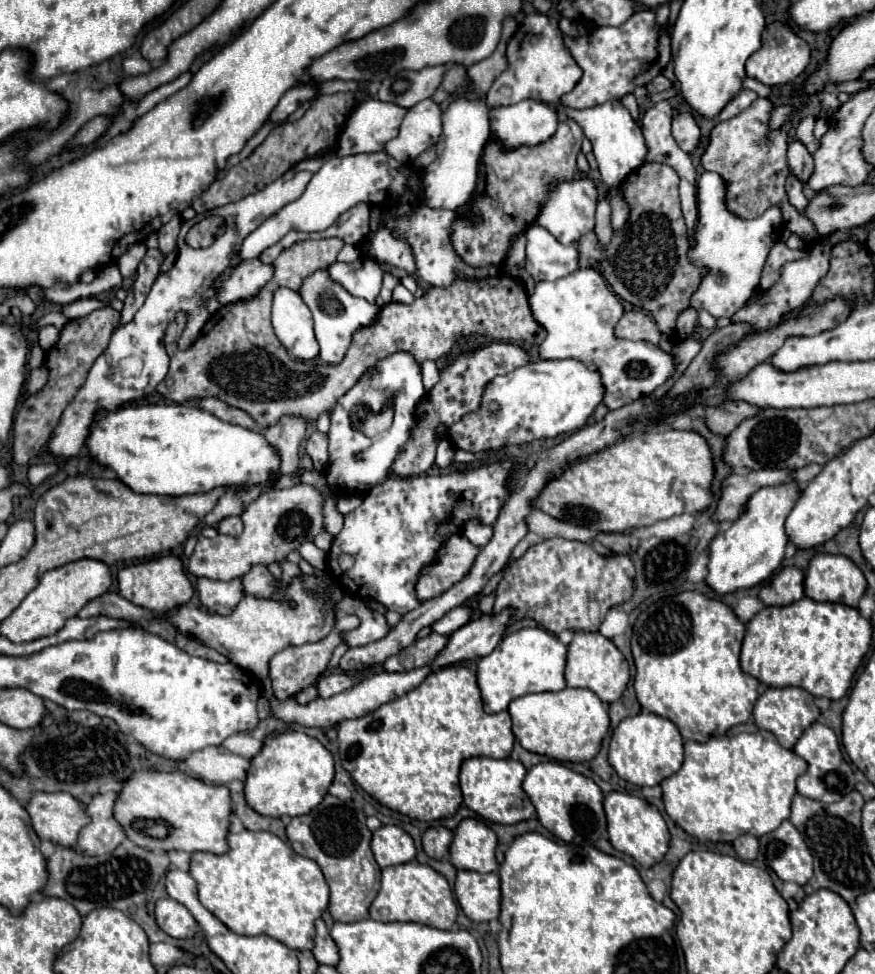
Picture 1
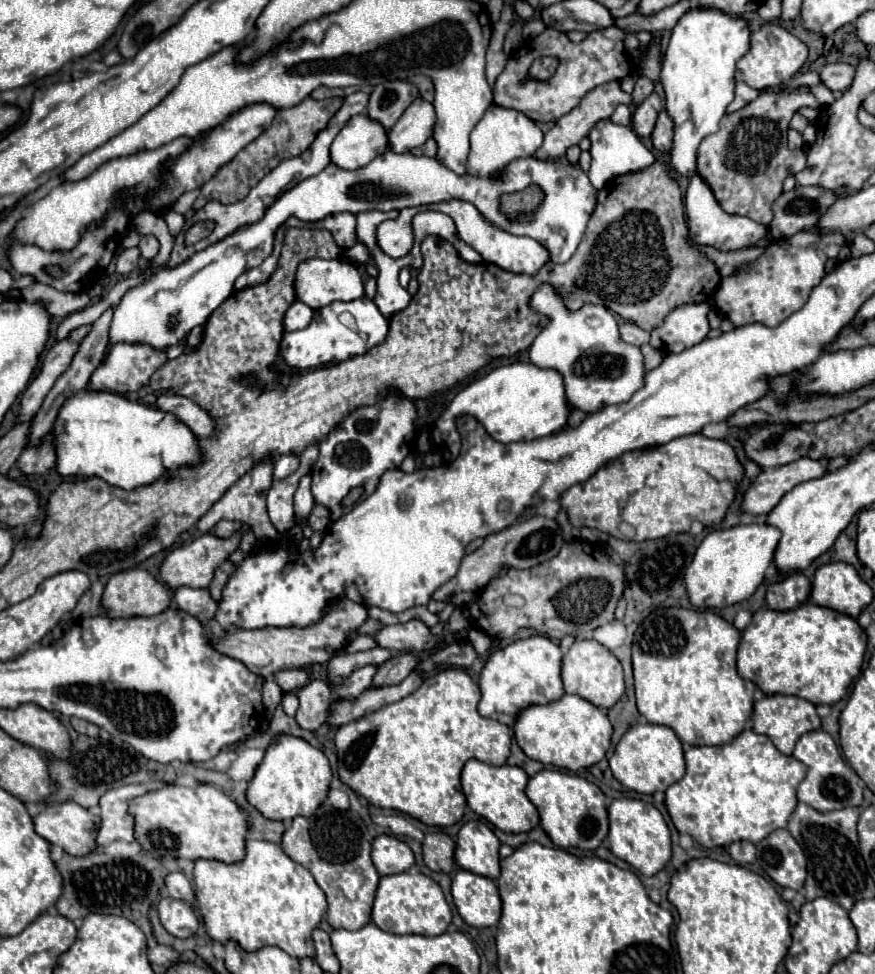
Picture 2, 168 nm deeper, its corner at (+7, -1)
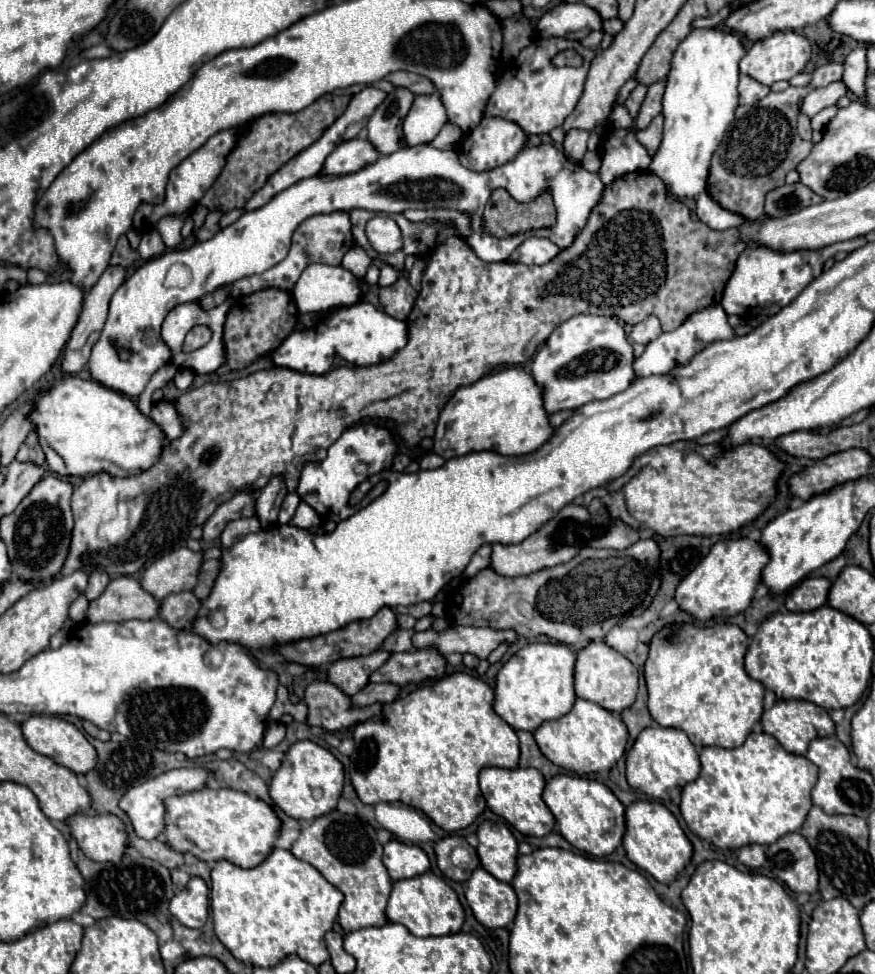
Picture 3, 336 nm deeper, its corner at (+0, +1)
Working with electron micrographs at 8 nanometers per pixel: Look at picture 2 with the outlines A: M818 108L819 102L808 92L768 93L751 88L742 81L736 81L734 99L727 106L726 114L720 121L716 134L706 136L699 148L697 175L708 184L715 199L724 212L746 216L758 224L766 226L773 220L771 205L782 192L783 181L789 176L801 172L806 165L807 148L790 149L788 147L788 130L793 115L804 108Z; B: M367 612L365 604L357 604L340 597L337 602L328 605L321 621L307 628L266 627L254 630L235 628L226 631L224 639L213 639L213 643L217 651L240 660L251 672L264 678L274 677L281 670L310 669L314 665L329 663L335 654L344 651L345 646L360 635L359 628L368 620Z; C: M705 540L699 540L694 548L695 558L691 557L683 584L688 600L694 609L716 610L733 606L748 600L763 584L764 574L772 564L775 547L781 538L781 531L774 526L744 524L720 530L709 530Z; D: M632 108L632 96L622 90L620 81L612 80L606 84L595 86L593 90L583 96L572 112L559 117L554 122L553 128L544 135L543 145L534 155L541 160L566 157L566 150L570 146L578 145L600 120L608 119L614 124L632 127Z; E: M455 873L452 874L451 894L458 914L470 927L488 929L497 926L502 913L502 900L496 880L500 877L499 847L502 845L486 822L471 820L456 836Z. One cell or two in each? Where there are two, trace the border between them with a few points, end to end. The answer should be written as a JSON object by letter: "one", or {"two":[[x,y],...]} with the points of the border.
{"A":{"two":[[761,92],[740,109],[726,113]]},"B":"one","C":"one","D":{"two":[[631,108],[621,103],[610,114],[608,119]]},"E":{"two":[[457,868],[464,868],[495,881]]}}

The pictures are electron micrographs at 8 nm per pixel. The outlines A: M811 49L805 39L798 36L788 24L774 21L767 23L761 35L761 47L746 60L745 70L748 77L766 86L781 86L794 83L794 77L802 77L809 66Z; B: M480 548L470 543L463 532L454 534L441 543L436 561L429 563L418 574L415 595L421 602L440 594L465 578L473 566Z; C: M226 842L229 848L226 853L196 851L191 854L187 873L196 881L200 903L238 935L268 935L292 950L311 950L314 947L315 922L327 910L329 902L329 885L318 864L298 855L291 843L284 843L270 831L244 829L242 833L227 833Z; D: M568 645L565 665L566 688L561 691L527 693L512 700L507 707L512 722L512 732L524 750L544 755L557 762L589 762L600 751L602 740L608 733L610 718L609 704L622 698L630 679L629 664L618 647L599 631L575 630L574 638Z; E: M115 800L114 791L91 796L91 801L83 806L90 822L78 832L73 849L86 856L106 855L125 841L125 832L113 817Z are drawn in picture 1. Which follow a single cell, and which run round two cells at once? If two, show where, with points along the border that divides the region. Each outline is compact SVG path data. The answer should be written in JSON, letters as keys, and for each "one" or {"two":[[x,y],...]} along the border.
{"A":"one","B":"one","C":"one","D":{"two":[[566,686],[589,688],[608,704]]},"E":"one"}

